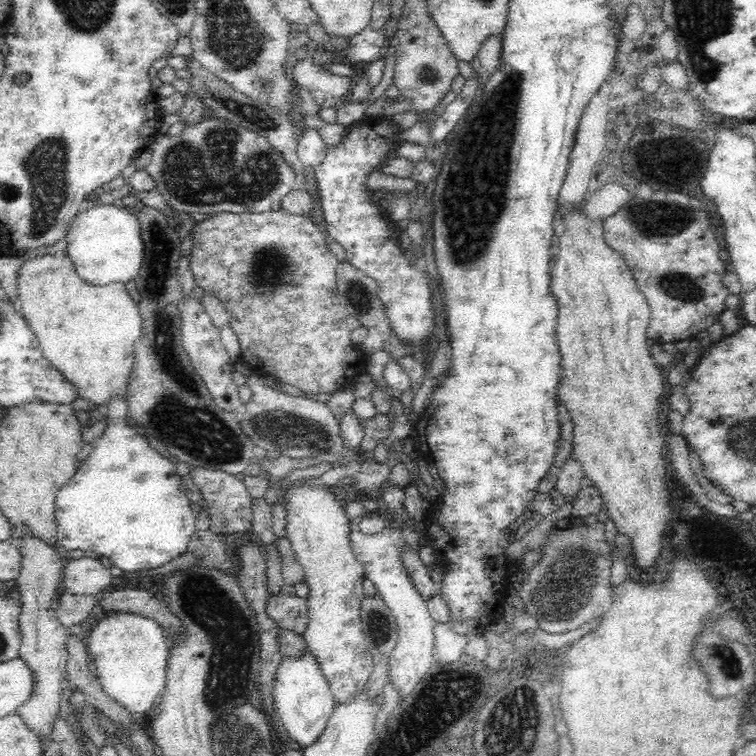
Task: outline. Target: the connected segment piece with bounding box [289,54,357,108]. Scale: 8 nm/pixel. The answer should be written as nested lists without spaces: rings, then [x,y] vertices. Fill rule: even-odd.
[[[311,54],[297,60],[295,70],[289,74],[295,86],[304,86],[312,93],[318,108],[337,107],[338,101],[350,95],[357,79],[337,76],[314,65]]]

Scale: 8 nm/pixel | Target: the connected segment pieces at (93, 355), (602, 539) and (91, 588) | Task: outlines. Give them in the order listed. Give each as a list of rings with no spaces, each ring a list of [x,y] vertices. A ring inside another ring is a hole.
[[[65,249],[62,252],[56,251],[55,254],[39,251],[26,256],[25,262],[18,268],[16,288],[18,302],[21,303],[20,311],[29,322],[30,330],[37,336],[39,349],[66,379],[78,385],[80,397],[103,409],[114,393],[125,396],[125,382],[135,363],[134,343],[143,330],[138,305],[128,294],[124,283],[112,282],[99,286],[85,282],[78,275]]]
[[[596,514],[570,515],[548,530],[546,540],[538,548],[540,560],[524,572],[522,584],[516,588],[525,612],[538,624],[538,629],[561,635],[601,618],[613,603],[610,588],[613,549],[605,535],[605,524]]]
[[[92,554],[69,561],[61,576],[66,591],[78,595],[97,596],[110,586],[112,578],[110,569],[103,566],[98,557]]]

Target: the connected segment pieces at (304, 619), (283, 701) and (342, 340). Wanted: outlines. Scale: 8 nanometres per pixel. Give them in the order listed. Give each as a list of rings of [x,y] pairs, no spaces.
[[[267,594],[264,603],[265,613],[279,629],[292,630],[304,634],[308,622],[306,599],[296,594]]]
[[[307,646],[299,655],[282,655],[273,684],[276,716],[288,732],[288,738],[300,744],[301,748],[308,746],[322,734],[335,705],[331,688],[318,664],[318,657]]]
[[[284,209],[279,211],[266,211],[261,213],[212,213],[201,221],[196,221],[190,230],[193,240],[192,253],[189,256],[189,268],[193,274],[195,283],[199,291],[206,291],[214,294],[224,305],[229,314],[228,325],[238,336],[241,352],[244,352],[244,360],[252,368],[267,370],[266,374],[275,379],[281,380],[288,386],[298,388],[304,394],[318,395],[326,392],[335,392],[347,386],[351,381],[355,381],[357,376],[365,371],[368,356],[364,354],[359,345],[352,343],[350,339],[351,331],[346,325],[346,318],[349,312],[341,305],[337,294],[337,278],[335,268],[338,260],[334,253],[328,249],[325,237],[321,228],[314,225],[310,216],[305,214],[290,214]]]

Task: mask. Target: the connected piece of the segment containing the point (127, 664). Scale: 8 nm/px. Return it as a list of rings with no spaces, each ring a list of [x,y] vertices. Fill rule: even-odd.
[[[109,613],[85,637],[102,694],[107,695],[134,718],[148,713],[157,704],[165,688],[166,670],[170,656],[169,640],[164,628],[152,618],[136,613]]]

